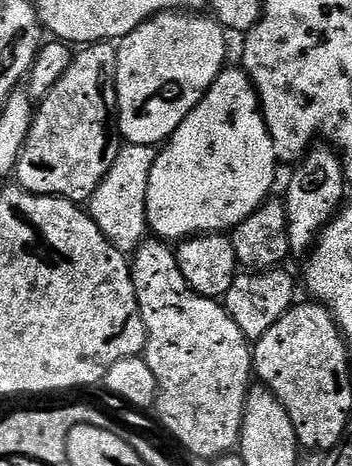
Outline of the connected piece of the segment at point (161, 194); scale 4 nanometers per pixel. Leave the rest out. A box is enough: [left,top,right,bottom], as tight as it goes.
[147,69,279,241]

